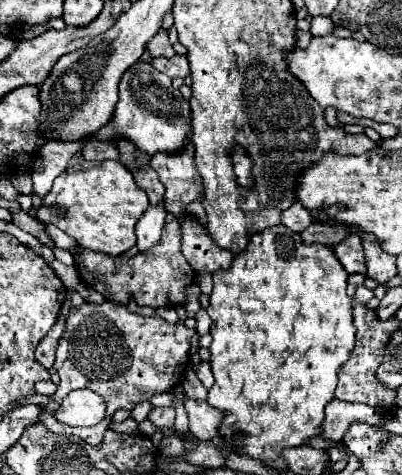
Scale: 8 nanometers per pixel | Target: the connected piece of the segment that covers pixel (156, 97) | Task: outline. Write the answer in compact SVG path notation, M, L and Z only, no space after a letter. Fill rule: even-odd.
M137 61L123 73L119 83L119 103L115 107L111 123L101 127L95 133L95 139L111 141L115 135L121 135L135 143L147 155L155 155L157 151L163 153L177 153L187 135L191 133L191 111L189 103L181 97L179 89L173 89L171 79L151 67L149 61Z

